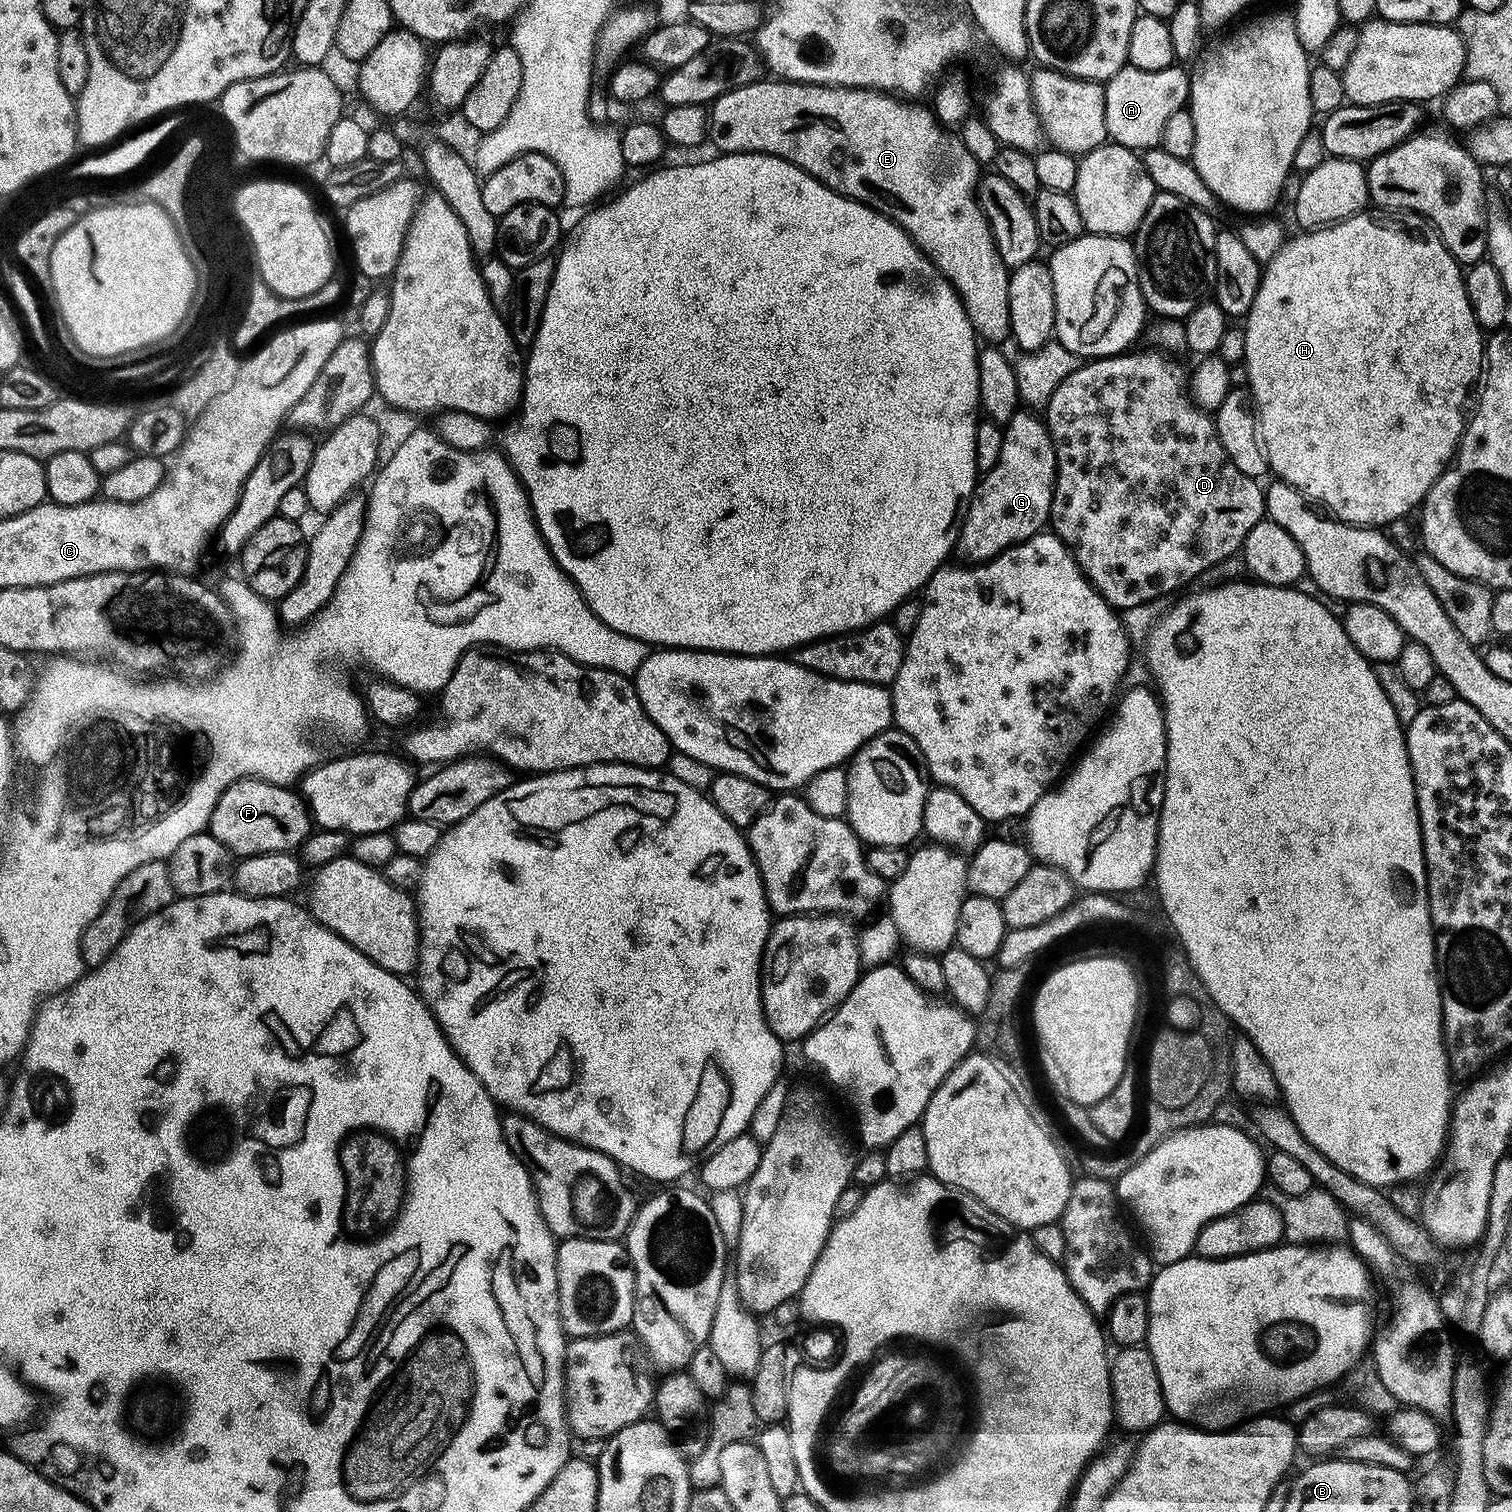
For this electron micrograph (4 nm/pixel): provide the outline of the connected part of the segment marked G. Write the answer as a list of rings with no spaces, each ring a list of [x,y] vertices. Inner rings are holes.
[[[1018,410],[1014,418],[1003,425],[1002,454],[998,454],[998,462],[994,462],[991,470],[979,477],[976,490],[972,493],[972,501],[968,504],[968,513],[964,516],[964,524],[960,528],[960,536],[956,540],[955,555],[961,556],[964,562],[983,562],[992,560],[1008,548],[1021,544],[1034,534],[1045,531],[1049,523],[1048,515],[1054,498],[1054,482],[1056,481],[1056,451],[1048,433],[1048,425],[1032,412]]]

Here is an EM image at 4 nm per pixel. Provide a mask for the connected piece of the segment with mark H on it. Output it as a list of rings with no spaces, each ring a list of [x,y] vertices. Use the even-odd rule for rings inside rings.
[[[1365,210],[1337,224],[1304,230],[1299,234],[1301,236],[1293,240],[1292,237],[1285,239],[1278,252],[1263,265],[1254,306],[1250,306],[1242,324],[1246,338],[1242,368],[1248,371],[1246,384],[1256,399],[1260,439],[1268,456],[1269,469],[1277,472],[1283,483],[1294,486],[1309,501],[1325,504],[1329,508],[1327,511],[1345,524],[1384,526],[1380,524],[1388,524],[1406,515],[1411,508],[1419,509],[1436,479],[1452,463],[1460,446],[1460,437],[1464,434],[1474,389],[1481,383],[1485,369],[1486,336],[1474,318],[1462,265],[1441,242],[1436,229],[1417,212]]]

